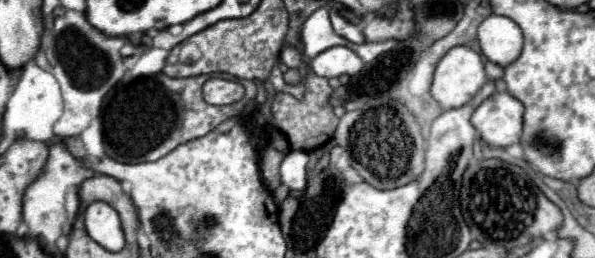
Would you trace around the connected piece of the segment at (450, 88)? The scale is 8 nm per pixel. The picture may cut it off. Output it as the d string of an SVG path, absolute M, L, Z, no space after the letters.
M454 46L438 62L430 94L444 110L450 110L470 102L486 82L482 56L468 46Z

